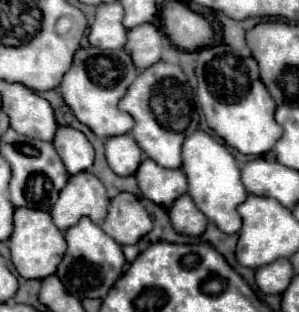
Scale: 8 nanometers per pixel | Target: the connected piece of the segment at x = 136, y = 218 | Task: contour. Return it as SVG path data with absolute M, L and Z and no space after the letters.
M120 193L110 201L108 217L100 225L116 243L134 245L152 229L144 205L132 193Z

